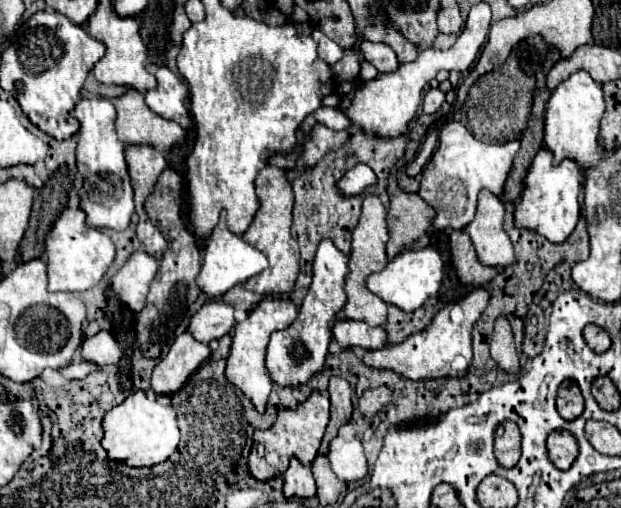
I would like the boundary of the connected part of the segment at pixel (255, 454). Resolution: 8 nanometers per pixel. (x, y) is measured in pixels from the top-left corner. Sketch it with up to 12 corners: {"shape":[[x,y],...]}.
{"shape":[[313,391],[295,411],[281,409],[255,431],[251,475],[269,481],[297,457],[311,465],[329,399]]}

